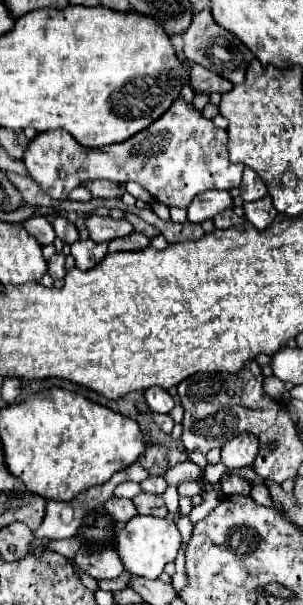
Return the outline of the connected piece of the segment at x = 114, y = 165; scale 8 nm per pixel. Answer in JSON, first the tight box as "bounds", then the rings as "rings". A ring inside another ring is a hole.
{"bounds":[22,98,244,208],"rings":[[[180,98],[164,112],[164,116],[160,116],[160,120],[152,122],[150,128],[132,136],[132,140],[110,144],[106,148],[84,148],[64,130],[40,132],[26,146],[22,162],[36,184],[54,200],[66,200],[84,180],[112,180],[118,184],[132,180],[162,204],[186,208],[198,192],[210,188],[232,190],[240,186],[244,164],[232,164],[228,160],[226,140],[226,130],[204,120],[192,104],[186,104]],[[150,136],[156,136],[156,152],[142,152],[140,144]]]}

